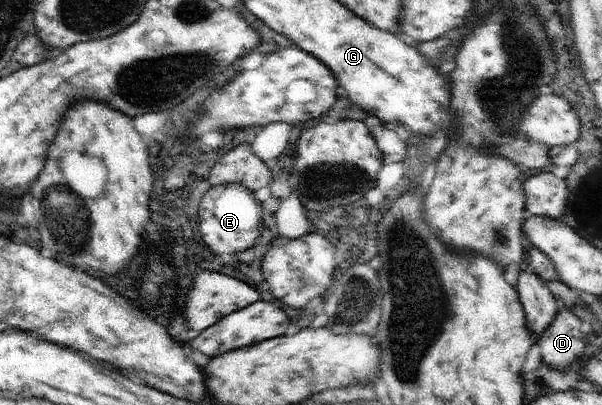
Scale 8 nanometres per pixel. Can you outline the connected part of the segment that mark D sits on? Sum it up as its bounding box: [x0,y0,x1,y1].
[537,308,586,368]

